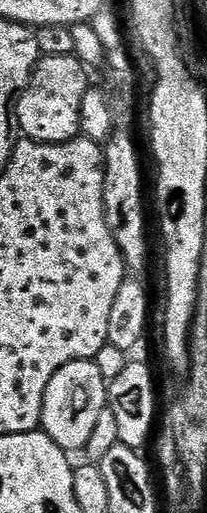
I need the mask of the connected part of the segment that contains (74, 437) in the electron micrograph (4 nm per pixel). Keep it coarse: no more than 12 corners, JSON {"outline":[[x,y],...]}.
{"outline":[[93,360],[49,380],[42,433],[86,451],[109,383]]}

